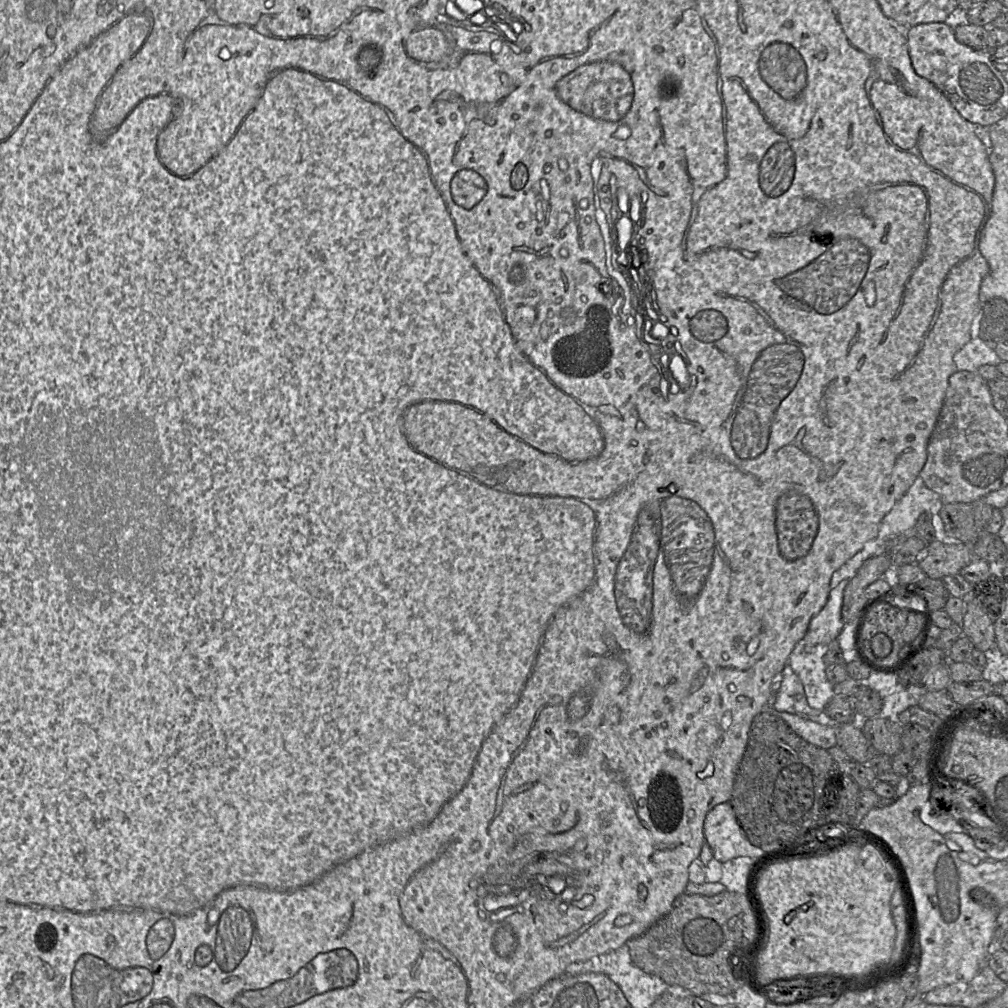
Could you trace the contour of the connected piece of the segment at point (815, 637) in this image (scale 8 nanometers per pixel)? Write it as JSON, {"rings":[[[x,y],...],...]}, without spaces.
{"rings":[[[842,580],[830,590],[825,606],[811,619],[800,647],[824,649],[836,641],[844,627],[841,610],[847,583],[848,580]]]}

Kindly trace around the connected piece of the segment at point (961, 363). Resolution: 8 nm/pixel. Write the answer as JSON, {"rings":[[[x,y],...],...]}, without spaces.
{"rings":[[[971,338],[953,357],[959,371],[977,372],[983,365],[997,366],[1002,360],[995,352],[998,342]]]}

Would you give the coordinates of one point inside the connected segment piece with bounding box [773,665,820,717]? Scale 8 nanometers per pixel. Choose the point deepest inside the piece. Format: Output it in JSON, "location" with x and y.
{"location":[790,697]}

